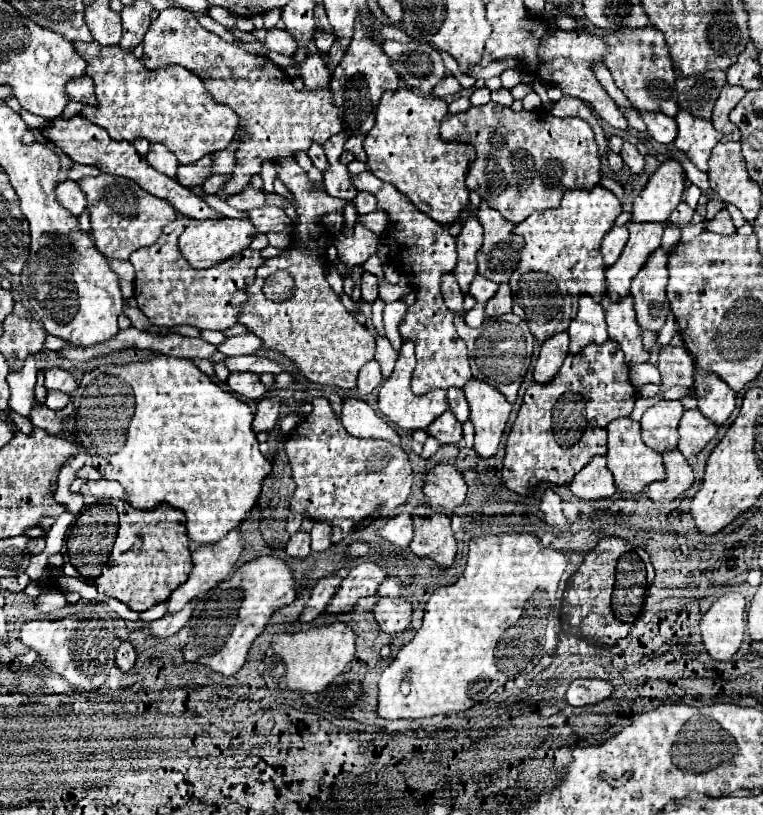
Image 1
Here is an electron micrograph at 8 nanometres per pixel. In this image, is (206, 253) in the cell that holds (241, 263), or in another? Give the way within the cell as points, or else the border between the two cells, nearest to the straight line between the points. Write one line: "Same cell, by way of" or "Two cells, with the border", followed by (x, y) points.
Two cells, with the border (185, 228), (178, 240), (178, 244), (182, 254), (186, 257), (186, 260), (190, 261), (194, 268), (209, 268), (250, 247)

